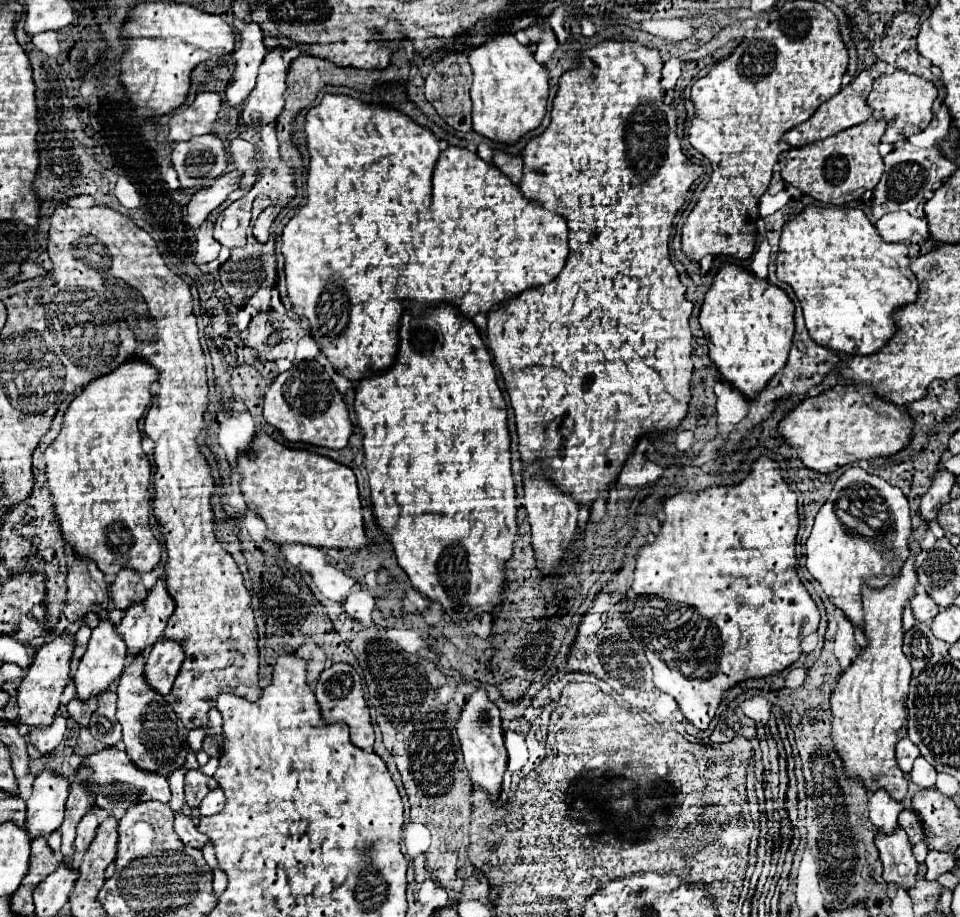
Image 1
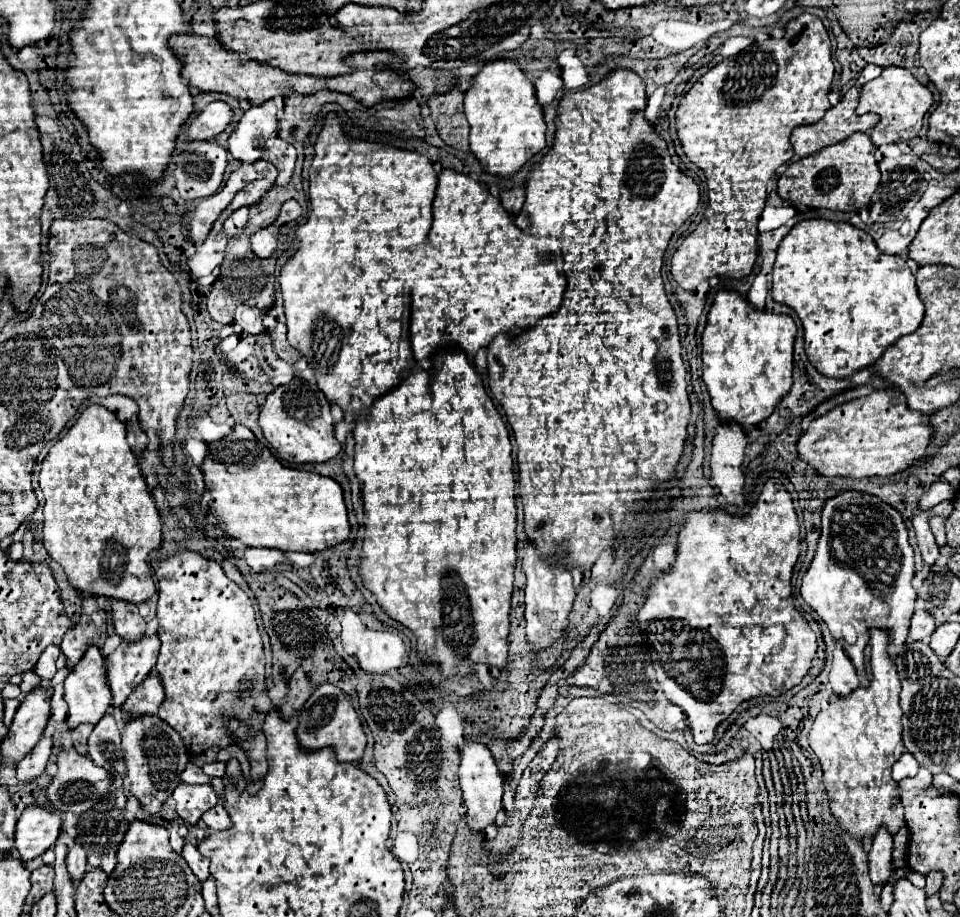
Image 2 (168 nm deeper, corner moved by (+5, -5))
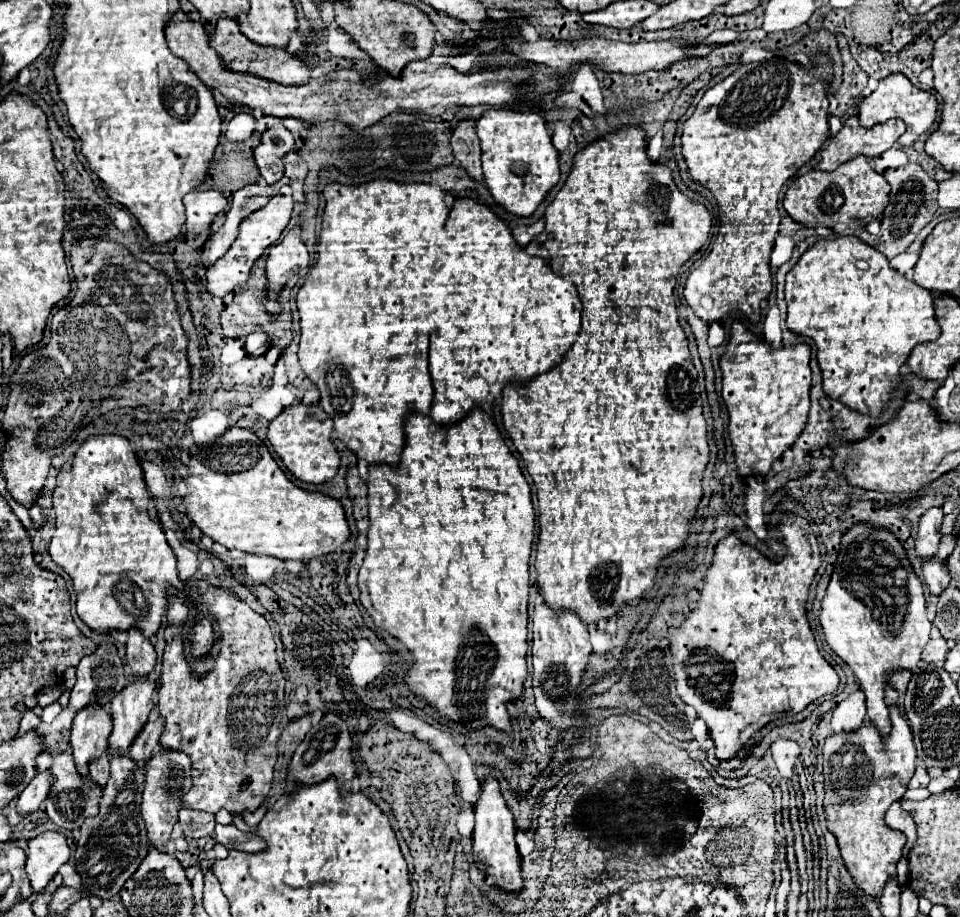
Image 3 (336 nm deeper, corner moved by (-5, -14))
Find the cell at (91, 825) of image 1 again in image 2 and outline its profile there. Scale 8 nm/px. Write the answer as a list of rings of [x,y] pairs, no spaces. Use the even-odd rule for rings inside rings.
[[[75,843],[75,845],[69,849],[67,869],[69,869],[69,873],[73,875],[73,881],[75,881],[75,883],[79,883],[81,875],[85,875],[85,871],[87,871],[87,853],[85,853],[85,849],[83,849],[81,843]]]

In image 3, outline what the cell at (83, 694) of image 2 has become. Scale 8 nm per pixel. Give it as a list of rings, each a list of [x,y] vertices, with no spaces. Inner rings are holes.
[[[83,708],[71,726],[69,746],[73,750],[79,776],[89,776],[89,764],[107,752],[107,736],[111,734],[111,716],[103,708]]]

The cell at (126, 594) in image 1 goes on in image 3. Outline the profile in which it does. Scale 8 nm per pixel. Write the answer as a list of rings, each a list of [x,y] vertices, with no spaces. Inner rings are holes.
[[[127,632],[127,664],[131,666],[133,676],[145,678],[155,668],[155,648],[149,638],[139,636],[139,632]]]

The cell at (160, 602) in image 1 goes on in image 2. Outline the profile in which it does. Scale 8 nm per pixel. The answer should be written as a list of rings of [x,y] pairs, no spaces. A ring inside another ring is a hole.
[[[157,633],[143,635],[137,641],[121,641],[121,645],[107,657],[107,681],[113,693],[113,705],[121,707],[129,691],[145,679],[153,669],[159,651]]]

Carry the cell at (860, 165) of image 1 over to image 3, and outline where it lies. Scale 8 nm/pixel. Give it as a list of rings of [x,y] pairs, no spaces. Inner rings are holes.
[[[857,156],[857,160],[841,164],[835,172],[811,170],[795,178],[783,198],[783,208],[787,210],[787,214],[805,228],[833,228],[839,222],[851,226],[867,226],[871,220],[883,214],[887,204],[889,184],[881,174],[873,170],[873,158],[865,156]]]

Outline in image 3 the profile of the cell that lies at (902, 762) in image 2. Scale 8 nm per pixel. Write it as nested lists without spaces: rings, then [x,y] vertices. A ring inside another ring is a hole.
[[[919,764],[917,766],[917,772],[915,772],[915,776],[911,778],[911,782],[909,782],[909,788],[921,788],[921,786],[927,786],[929,784],[929,774],[927,774],[927,770]]]

